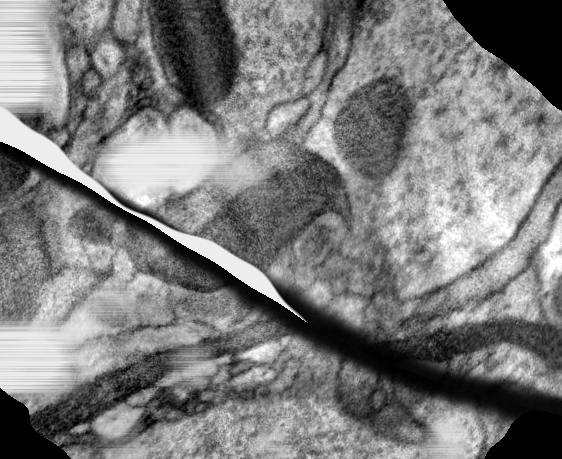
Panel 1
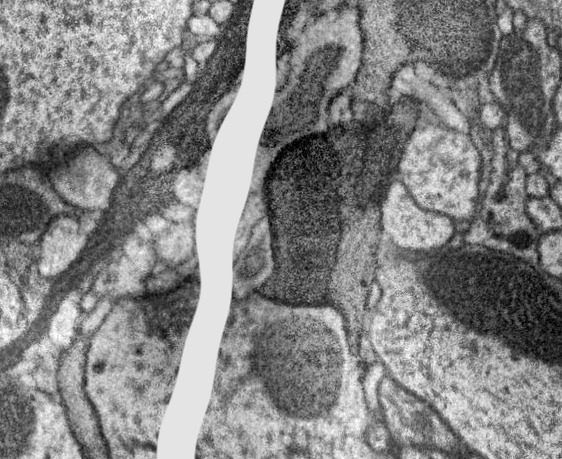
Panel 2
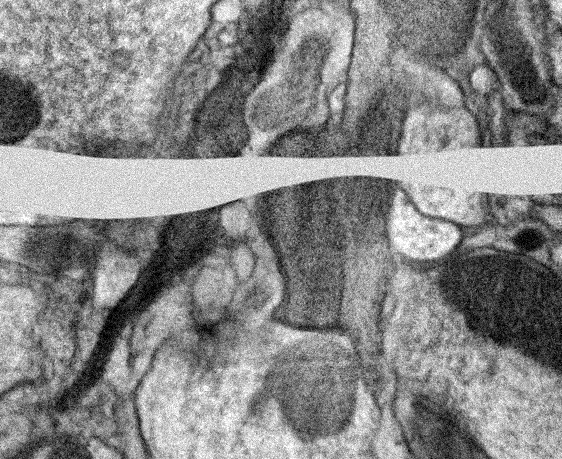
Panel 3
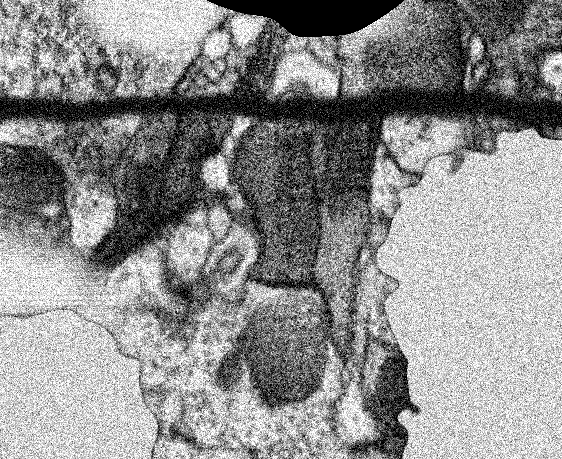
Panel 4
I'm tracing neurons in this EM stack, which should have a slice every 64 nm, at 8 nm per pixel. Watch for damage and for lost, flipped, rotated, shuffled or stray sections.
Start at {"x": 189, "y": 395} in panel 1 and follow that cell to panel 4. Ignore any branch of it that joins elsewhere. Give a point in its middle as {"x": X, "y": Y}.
{"x": 217, "y": 44}

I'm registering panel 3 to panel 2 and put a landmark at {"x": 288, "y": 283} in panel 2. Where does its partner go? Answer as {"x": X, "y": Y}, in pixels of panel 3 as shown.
{"x": 300, "y": 307}

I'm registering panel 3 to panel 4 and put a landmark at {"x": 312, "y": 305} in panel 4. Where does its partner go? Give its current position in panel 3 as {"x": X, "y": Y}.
{"x": 340, "y": 348}

